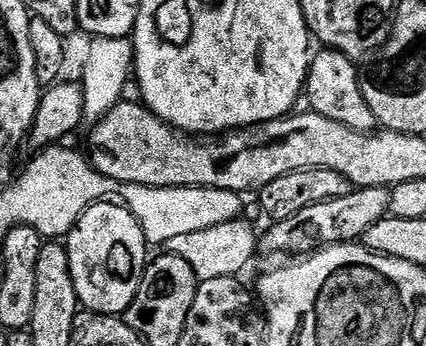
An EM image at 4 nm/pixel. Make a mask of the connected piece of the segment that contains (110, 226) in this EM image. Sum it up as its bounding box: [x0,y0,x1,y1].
[65,199,149,317]

